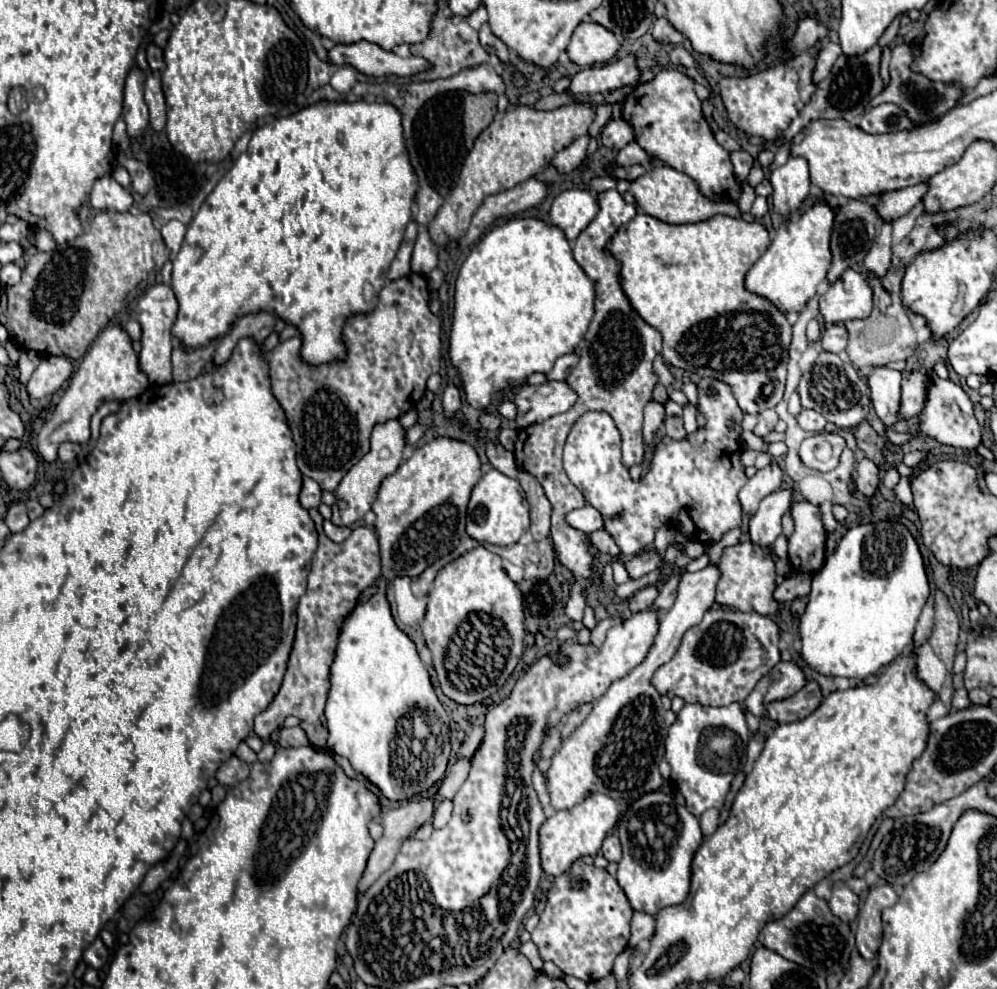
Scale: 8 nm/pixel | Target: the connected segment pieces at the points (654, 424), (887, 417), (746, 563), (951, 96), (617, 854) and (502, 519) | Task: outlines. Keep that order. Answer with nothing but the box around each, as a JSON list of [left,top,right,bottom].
[[643,401,665,447],[865,365,901,425],[715,541,783,615],[871,43,963,125],[601,833,621,861],[467,469,529,547]]

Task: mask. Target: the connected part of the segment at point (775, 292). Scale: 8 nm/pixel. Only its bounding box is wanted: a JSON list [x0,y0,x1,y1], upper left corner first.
[745,199,833,313]

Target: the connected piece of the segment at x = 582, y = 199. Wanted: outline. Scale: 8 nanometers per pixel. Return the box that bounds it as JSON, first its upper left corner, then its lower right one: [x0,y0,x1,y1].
[549,189,599,241]

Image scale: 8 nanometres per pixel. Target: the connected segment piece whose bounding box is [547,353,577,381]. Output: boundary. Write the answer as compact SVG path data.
M575 353L559 357L559 359L555 361L555 365L553 365L551 373L547 373L547 379L555 379L555 381L563 381L563 379L565 379L565 377L569 375L569 371L571 371L571 367L573 367L575 363L577 363L577 355L575 355Z

